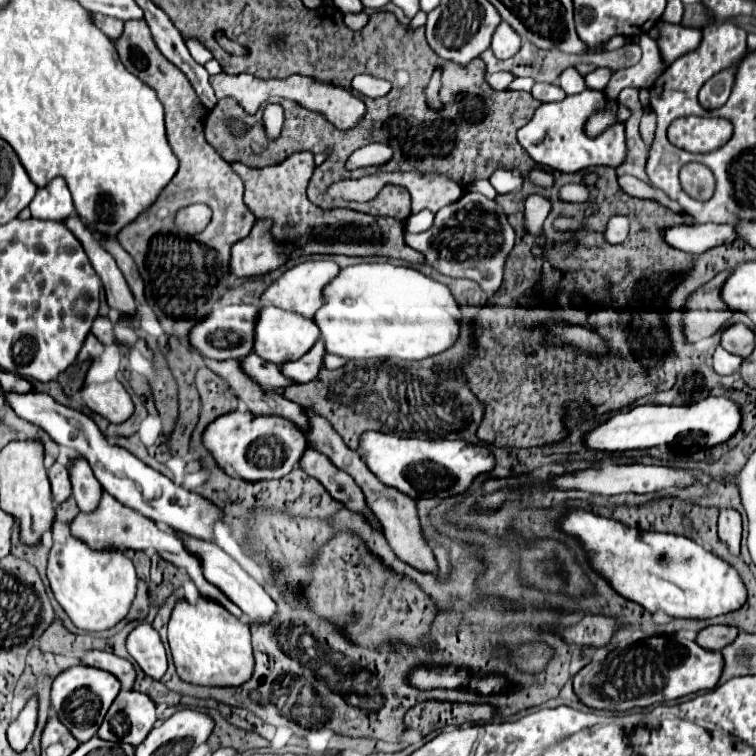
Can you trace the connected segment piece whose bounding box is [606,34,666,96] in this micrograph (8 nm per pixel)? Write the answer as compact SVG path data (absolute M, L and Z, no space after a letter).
M642 34L636 38L636 44L642 48L642 60L632 66L632 68L626 68L626 70L618 70L616 74L612 74L612 80L610 84L606 86L606 90L610 90L608 94L612 96L618 96L618 92L626 86L632 86L632 88L650 88L652 82L656 80L656 76L666 70L666 66L662 64L660 60L660 52L658 52L658 46L656 42L648 36L648 34Z

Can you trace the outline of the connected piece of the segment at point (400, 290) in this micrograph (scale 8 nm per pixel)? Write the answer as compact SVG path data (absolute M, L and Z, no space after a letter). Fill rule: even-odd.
M358 264L340 268L324 290L324 306L314 314L326 352L346 360L424 360L454 344L462 316L450 290L406 266Z

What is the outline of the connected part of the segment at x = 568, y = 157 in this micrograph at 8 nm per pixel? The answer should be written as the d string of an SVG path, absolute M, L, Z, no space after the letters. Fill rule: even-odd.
M580 92L566 96L562 102L542 104L534 118L518 130L518 142L526 148L532 160L540 166L548 166L560 172L578 172L590 166L612 166L616 168L624 160L624 138L622 138L622 124L608 128L604 134L596 138L588 138L584 134L584 120L592 114L596 106L602 106L602 94Z

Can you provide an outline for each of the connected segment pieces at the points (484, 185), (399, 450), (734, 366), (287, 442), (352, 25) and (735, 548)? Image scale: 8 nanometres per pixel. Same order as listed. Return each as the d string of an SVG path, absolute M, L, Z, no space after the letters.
M476 180L468 186L468 190L476 190L476 192L482 192L486 198L496 198L496 190L492 188L492 184L488 180Z
M364 432L360 436L358 448L364 452L366 466L388 486L398 488L404 494L410 494L412 498L450 498L456 494L464 494L464 490L470 486L470 482L482 474L492 470L494 458L486 446L468 444L464 440L418 440L418 438L394 438L390 434L380 432Z
M718 346L714 356L712 356L712 362L714 362L714 370L724 376L724 374L734 374L740 368L742 358L734 356L734 354L726 352L722 346Z
M228 412L212 420L202 432L202 446L214 458L230 478L242 478L248 482L274 480L286 476L306 448L306 438L300 430L284 418L260 418L252 412Z
M350 12L350 14L344 14L344 22L350 30L360 30L368 22L368 14L366 12Z
M732 508L722 510L718 518L718 538L728 546L730 554L734 556L740 556L740 536L742 536L740 514Z

